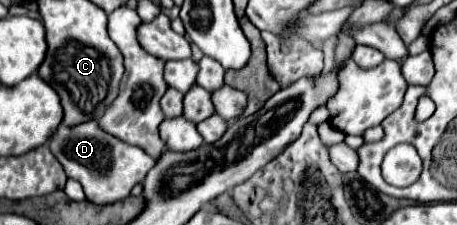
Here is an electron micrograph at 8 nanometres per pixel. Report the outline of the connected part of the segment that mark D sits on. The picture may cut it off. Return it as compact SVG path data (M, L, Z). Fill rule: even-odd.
M86 121L74 127L66 127L64 123L60 123L50 137L48 147L62 163L66 175L70 179L76 179L84 187L86 199L98 205L114 203L128 197L132 187L136 183L142 183L146 173L154 167L154 159L148 153L102 131L98 121Z

